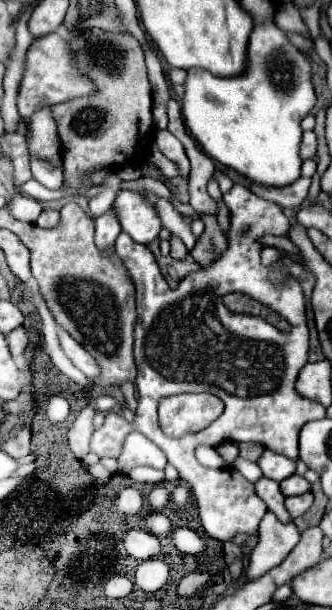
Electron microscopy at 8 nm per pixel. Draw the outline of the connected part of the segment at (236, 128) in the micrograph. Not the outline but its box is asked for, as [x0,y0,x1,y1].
[182,25,316,189]

